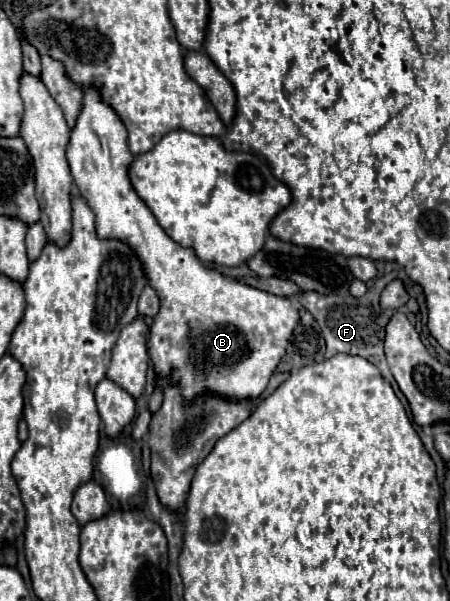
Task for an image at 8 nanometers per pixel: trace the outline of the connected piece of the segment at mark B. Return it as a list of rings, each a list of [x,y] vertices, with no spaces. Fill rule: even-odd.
[[[86,87],[84,91],[80,115],[76,119],[76,125],[70,131],[66,157],[70,163],[78,193],[88,201],[88,205],[96,215],[98,235],[104,239],[122,239],[136,251],[136,255],[144,263],[150,285],[156,289],[162,301],[148,337],[148,353],[154,363],[154,371],[162,375],[160,383],[166,385],[170,379],[178,379],[180,391],[186,401],[194,399],[198,393],[206,389],[230,399],[258,397],[266,389],[274,369],[278,367],[280,359],[284,357],[290,345],[290,337],[300,319],[298,309],[292,307],[288,297],[278,297],[278,295],[254,289],[246,283],[240,283],[212,269],[206,269],[198,261],[192,249],[180,247],[164,233],[164,229],[154,219],[152,211],[146,207],[146,203],[142,203],[134,187],[130,187],[128,171],[130,171],[130,163],[134,161],[134,155],[128,149],[128,131],[122,119],[118,119],[118,113],[112,107],[106,107],[106,103],[102,103],[102,95],[98,95],[98,87]]]

